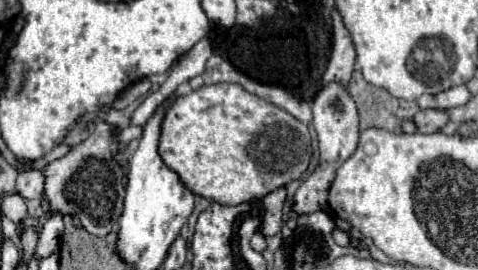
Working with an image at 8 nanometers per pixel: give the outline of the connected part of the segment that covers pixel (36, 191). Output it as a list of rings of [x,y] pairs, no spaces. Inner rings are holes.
[[[35,167],[21,171],[17,177],[17,191],[19,195],[29,197],[29,199],[39,197],[43,191],[43,173]]]

